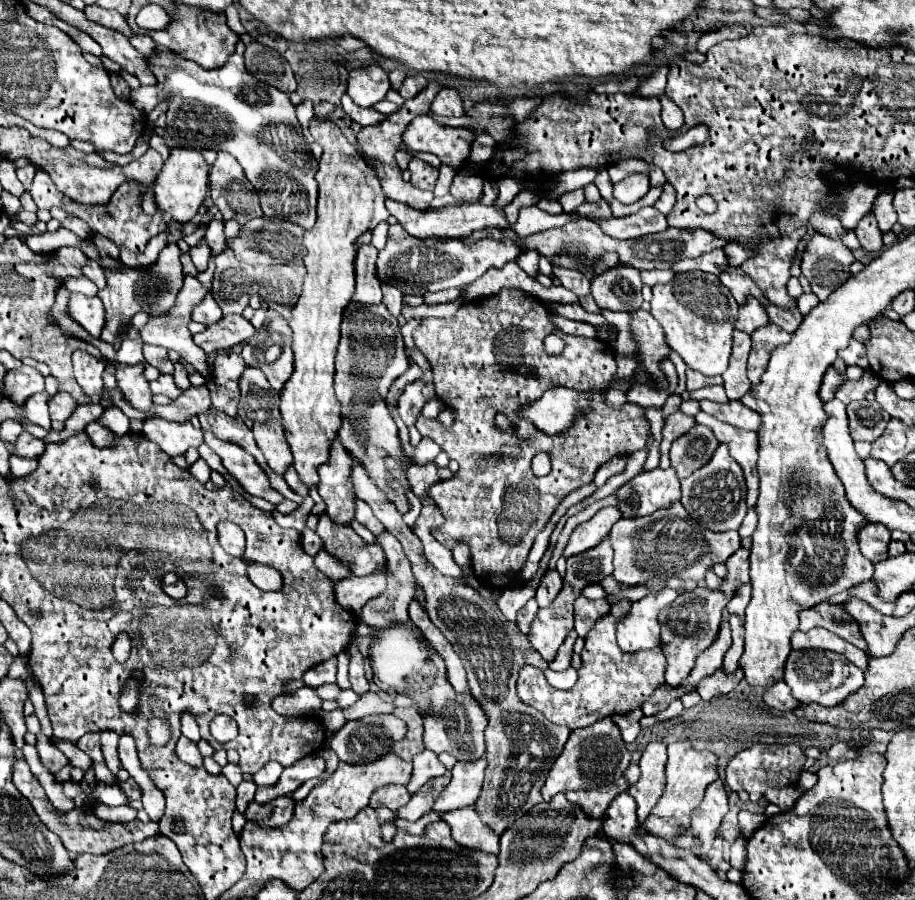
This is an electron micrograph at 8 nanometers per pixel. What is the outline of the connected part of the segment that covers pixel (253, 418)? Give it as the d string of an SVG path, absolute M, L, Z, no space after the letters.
M246 367L246 371L242 373L238 383L240 383L238 417L254 433L254 439L256 439L258 447L262 449L268 465L276 473L282 475L284 469L292 463L292 453L290 453L290 447L288 447L286 437L284 437L284 427L282 427L282 419L280 419L280 411L278 411L278 393L270 387L270 383L264 377L264 373L260 369L256 369L256 367Z

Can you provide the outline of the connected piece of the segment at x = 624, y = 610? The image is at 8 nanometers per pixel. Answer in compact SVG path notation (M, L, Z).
M620 599L610 603L610 613L600 617L590 633L586 635L586 647L582 649L582 667L578 671L578 681L570 691L554 691L552 685L548 685L544 673L532 665L524 665L518 673L518 697L540 711L550 723L566 725L570 729L578 727L590 727L596 721L610 717L610 715L622 715L632 709L642 707L642 703L658 689L666 685L664 673L666 673L666 657L660 647L654 647L650 651L636 651L636 653L624 653L618 647L616 641L616 625L620 619L628 615L632 607L630 599Z

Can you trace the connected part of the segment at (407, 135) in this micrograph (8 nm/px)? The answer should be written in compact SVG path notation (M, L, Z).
M430 115L416 117L402 133L402 141L408 149L434 153L442 163L454 169L460 169L470 155L470 143L474 141L474 137L476 135L470 129L440 125Z

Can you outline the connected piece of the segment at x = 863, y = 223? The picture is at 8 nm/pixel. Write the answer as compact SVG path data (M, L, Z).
M866 215L866 217L862 217L860 223L856 225L854 233L858 235L862 249L866 249L868 253L878 253L878 251L884 249L884 243L882 243L882 231L878 229L874 215Z

